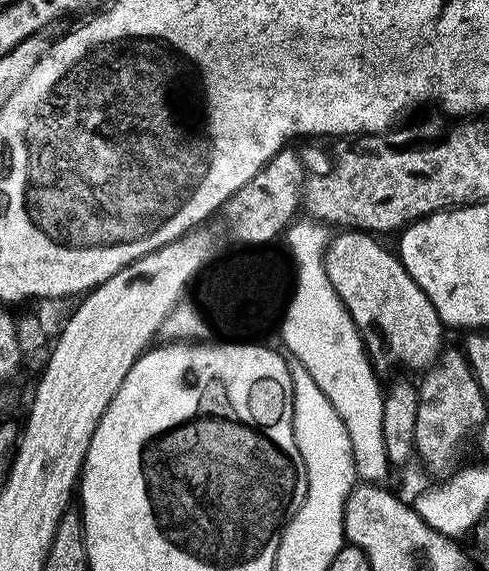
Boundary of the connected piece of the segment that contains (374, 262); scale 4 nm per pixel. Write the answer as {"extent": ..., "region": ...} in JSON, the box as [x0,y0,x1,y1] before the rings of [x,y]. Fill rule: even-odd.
{"extent":[324,229,445,372],"region":[[[344,229],[333,234],[328,241],[328,248],[324,254],[324,268],[334,285],[341,300],[346,305],[348,312],[361,332],[377,335],[388,359],[392,363],[408,365],[412,371],[423,372],[432,366],[440,356],[444,339],[445,324],[441,323],[430,297],[422,293],[418,281],[406,273],[399,254],[395,250],[387,251],[379,243],[375,234],[358,231],[355,229]]]}

